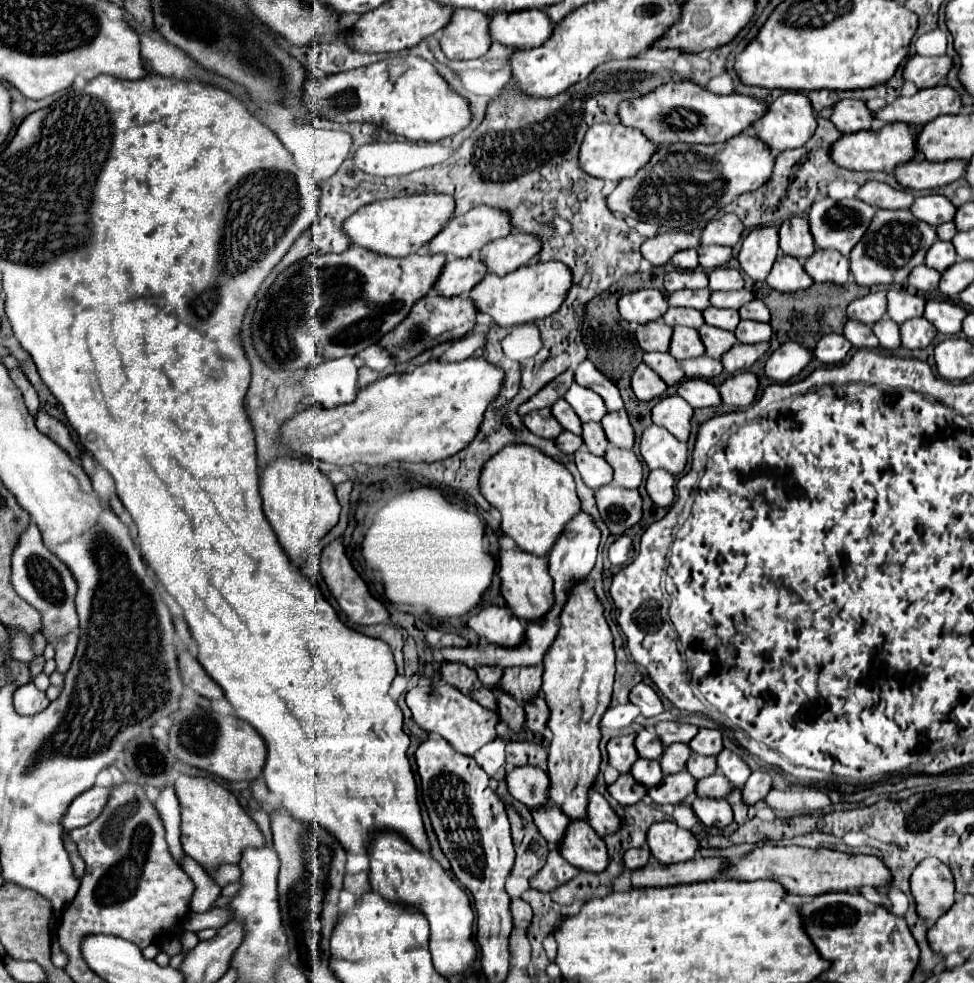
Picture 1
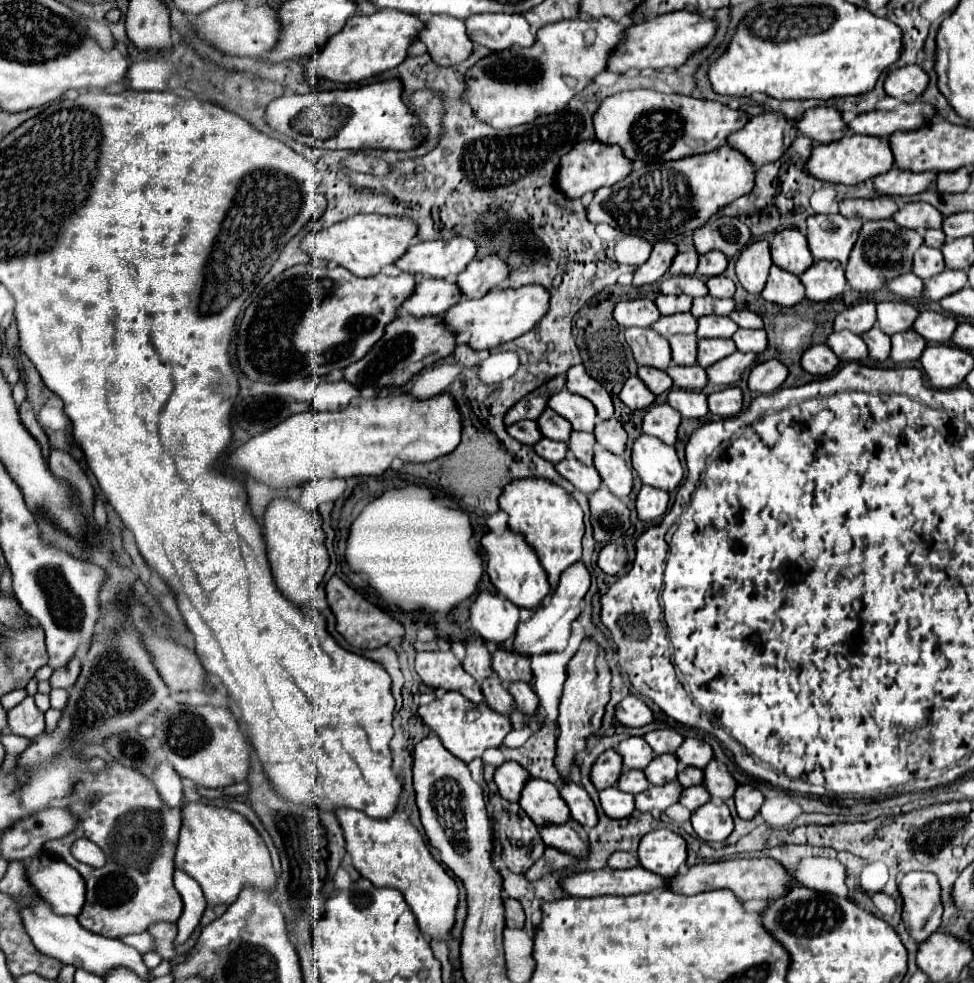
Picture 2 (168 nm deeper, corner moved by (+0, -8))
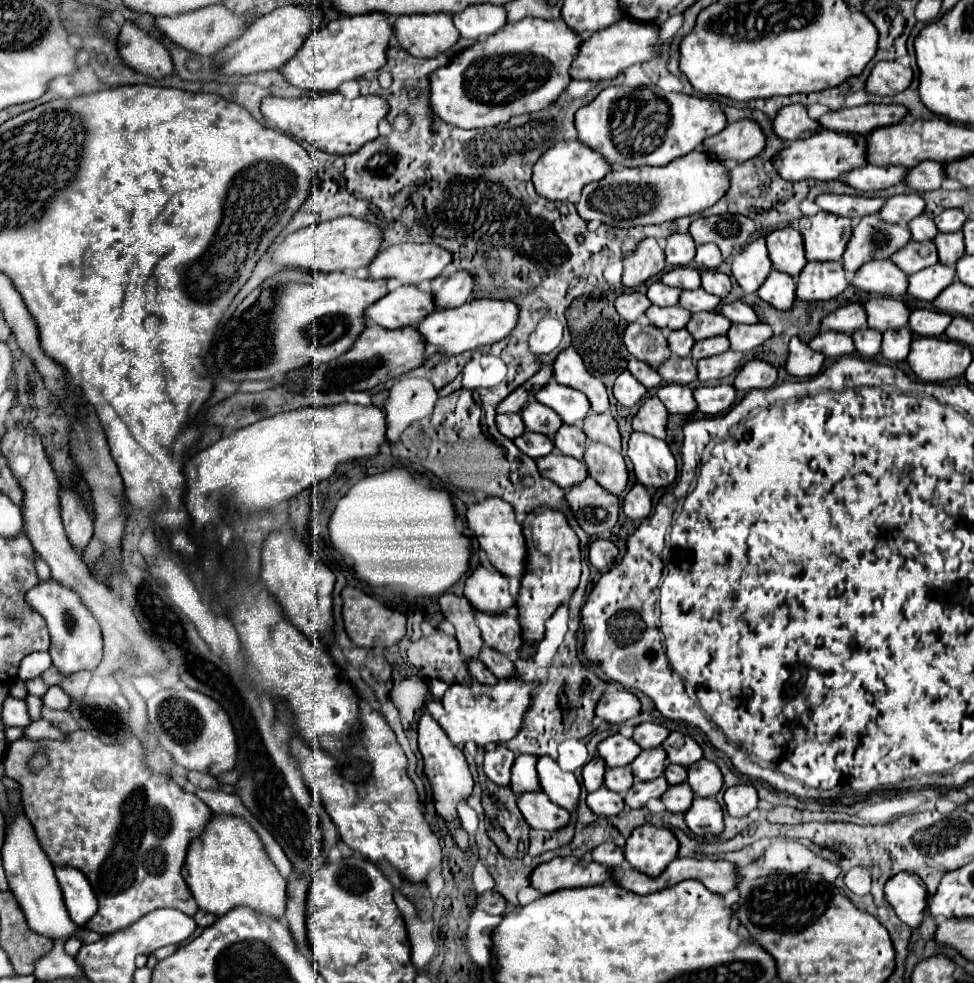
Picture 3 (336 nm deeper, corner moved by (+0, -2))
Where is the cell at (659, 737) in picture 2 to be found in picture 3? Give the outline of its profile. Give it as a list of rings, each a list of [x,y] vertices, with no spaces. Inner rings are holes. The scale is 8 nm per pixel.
[[[644,722],[640,726],[634,728],[634,740],[642,746],[642,748],[656,748],[662,746],[664,740],[670,736],[670,730],[654,724],[654,722]]]

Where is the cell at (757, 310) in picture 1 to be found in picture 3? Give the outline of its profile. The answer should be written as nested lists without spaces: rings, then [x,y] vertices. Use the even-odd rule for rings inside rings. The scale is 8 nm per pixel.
[[[732,302],[732,304],[724,304],[722,310],[720,310],[730,322],[736,322],[736,324],[756,324],[758,322],[758,316],[754,314],[754,310],[744,304],[744,302]]]

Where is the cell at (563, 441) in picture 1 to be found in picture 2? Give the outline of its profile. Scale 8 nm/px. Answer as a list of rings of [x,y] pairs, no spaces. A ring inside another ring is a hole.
[[[542,438],[532,448],[536,450],[536,454],[540,454],[544,460],[548,460],[552,464],[560,462],[566,456],[566,450],[568,450],[568,446],[564,442],[556,442],[556,440],[548,440],[548,438]]]

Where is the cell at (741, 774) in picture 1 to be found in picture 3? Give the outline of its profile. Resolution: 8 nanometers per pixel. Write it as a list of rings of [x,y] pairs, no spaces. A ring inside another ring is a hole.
[[[702,758],[688,768],[688,784],[692,786],[696,796],[710,798],[722,790],[724,778],[722,778],[720,768],[714,762]]]

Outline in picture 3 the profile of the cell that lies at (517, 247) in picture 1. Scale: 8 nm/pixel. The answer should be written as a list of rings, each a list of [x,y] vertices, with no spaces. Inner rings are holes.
[[[454,270],[440,274],[432,280],[432,292],[436,300],[436,308],[454,308],[468,300],[476,284],[476,276],[468,270]]]

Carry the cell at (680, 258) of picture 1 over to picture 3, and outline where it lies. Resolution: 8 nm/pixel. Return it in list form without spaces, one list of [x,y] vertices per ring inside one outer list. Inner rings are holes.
[[[672,234],[666,242],[666,262],[672,266],[688,266],[694,260],[696,244],[688,234]]]

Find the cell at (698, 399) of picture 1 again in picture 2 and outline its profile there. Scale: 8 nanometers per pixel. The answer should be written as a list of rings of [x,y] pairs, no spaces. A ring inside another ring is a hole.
[[[672,388],[668,392],[666,402],[672,408],[676,408],[682,414],[682,418],[702,418],[708,414],[708,402],[706,402],[706,396],[702,392]]]

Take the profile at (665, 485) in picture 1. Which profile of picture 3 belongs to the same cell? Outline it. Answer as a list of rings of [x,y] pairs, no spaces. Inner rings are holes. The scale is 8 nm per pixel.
[[[634,484],[634,488],[624,498],[624,512],[632,520],[642,520],[652,512],[652,494],[646,486]]]

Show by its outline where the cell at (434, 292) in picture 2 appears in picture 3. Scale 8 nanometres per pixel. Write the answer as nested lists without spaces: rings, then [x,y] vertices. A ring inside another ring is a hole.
[[[404,284],[374,302],[368,308],[366,316],[370,322],[394,330],[410,324],[420,324],[420,320],[432,314],[434,308],[436,306],[432,292],[424,292],[412,284]]]

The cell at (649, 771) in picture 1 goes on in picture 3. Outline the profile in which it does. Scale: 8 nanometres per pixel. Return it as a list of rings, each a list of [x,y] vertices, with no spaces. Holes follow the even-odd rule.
[[[630,766],[624,768],[608,768],[606,778],[604,778],[604,786],[610,790],[616,790],[620,794],[626,794],[634,784],[634,774]]]

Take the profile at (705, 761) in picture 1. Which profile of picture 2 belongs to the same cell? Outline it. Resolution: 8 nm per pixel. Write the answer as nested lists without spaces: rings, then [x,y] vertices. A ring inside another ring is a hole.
[[[688,766],[688,768],[682,768],[680,772],[678,772],[678,782],[684,786],[684,788],[688,788],[688,786],[696,786],[696,784],[702,784],[702,770],[700,768],[692,768],[692,766]]]

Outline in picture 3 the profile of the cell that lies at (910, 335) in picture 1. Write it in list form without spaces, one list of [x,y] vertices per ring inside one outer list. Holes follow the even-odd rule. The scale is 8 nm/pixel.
[[[908,326],[888,330],[884,332],[884,338],[882,338],[882,354],[886,360],[902,362],[910,352],[910,344],[912,344],[912,332]]]

